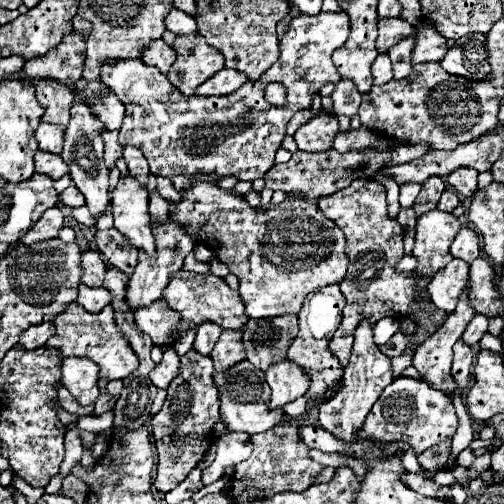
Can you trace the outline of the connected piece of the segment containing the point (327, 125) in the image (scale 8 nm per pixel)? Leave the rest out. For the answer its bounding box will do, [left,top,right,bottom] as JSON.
[294,112,338,152]

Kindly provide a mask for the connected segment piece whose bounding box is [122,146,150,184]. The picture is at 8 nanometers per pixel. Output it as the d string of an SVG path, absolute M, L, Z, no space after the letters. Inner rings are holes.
M126 146L122 156L124 156L126 164L128 164L130 174L132 174L140 184L146 184L150 170L148 170L148 164L146 164L144 154L142 154L138 148L134 148L134 146Z

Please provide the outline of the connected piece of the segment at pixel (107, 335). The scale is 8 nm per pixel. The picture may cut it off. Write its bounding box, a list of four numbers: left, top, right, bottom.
[46,302,138,380]

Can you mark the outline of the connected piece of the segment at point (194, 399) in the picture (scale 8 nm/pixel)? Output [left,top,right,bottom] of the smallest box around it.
[152,348,220,494]

